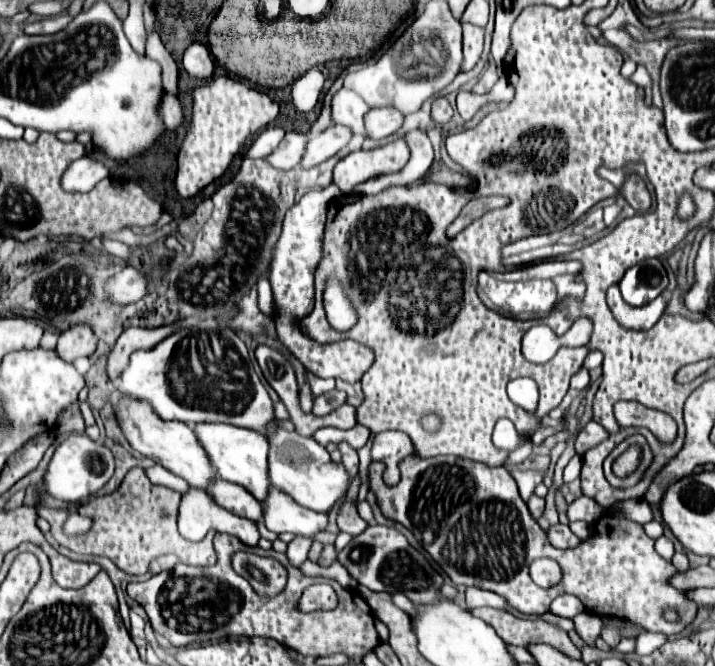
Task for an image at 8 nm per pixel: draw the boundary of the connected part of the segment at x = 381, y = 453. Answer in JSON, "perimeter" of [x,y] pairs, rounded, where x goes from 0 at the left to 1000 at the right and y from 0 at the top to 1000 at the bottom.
{"perimeter":[[[531,649],[520,661],[520,691],[531,691],[544,701],[544,730],[559,722],[557,694],[579,682],[579,667],[565,649]]]}

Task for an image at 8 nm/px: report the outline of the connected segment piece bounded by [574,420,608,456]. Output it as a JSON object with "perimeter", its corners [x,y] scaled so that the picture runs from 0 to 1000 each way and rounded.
{"perimeter":[[[825,631],[825,634],[811,646],[811,652],[806,655],[806,664],[803,664],[803,670],[806,670],[806,682],[814,685],[817,679],[822,679],[822,673],[836,670],[848,655],[850,655],[848,646],[845,646],[836,634]]]}

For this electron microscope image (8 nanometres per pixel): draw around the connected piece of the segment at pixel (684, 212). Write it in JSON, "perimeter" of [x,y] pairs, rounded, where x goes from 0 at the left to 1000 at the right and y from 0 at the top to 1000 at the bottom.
{"perimeter":[[[957,291],[951,296],[948,308],[948,324],[951,324],[951,327],[965,327],[972,318],[972,314],[971,302],[965,293]]]}

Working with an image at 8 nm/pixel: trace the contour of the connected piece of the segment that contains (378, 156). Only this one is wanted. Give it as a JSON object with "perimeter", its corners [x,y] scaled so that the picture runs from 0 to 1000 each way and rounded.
{"perimeter":[[[551,210],[534,222],[523,222],[515,228],[501,225],[481,234],[467,249],[467,273],[481,291],[487,291],[503,273],[562,255],[571,237],[573,222],[562,210]]]}

